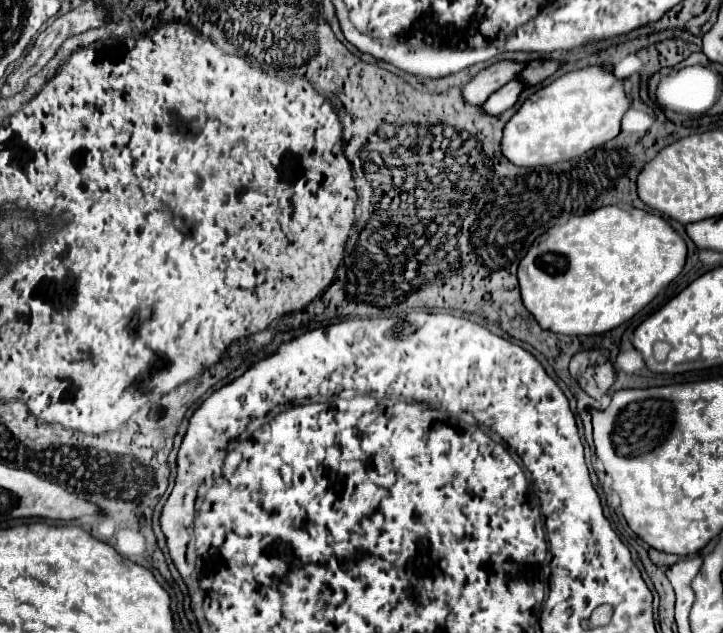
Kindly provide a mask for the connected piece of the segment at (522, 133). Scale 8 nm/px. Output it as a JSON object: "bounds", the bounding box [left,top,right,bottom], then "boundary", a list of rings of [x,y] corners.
{"bounds":[501,66,631,168],"boundary":[[[585,66],[581,70],[573,70],[563,74],[561,78],[553,80],[549,86],[537,90],[531,94],[517,114],[507,122],[503,130],[503,140],[501,148],[503,154],[517,166],[533,168],[533,166],[547,166],[547,164],[557,164],[563,160],[577,158],[585,154],[591,148],[599,148],[605,142],[613,140],[619,134],[619,124],[627,108],[631,106],[631,100],[625,92],[625,80],[617,78],[607,66]]]}

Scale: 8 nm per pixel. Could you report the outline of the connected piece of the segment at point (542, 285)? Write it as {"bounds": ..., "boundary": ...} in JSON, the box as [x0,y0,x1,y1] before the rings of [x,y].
{"bounds":[519,206,685,336],"boundary":[[[605,206],[545,232],[519,264],[525,308],[541,328],[567,336],[609,332],[631,320],[683,270],[685,240],[653,212]]]}

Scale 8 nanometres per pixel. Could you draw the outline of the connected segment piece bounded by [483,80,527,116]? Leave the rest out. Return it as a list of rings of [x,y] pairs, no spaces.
[[[511,80],[511,82],[507,82],[501,90],[493,92],[493,96],[489,96],[489,100],[483,104],[483,110],[485,110],[487,114],[497,116],[497,114],[513,108],[513,104],[519,100],[519,94],[521,94],[525,88],[527,88],[527,86],[521,84],[521,80]]]

